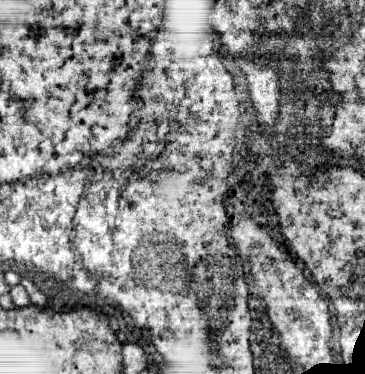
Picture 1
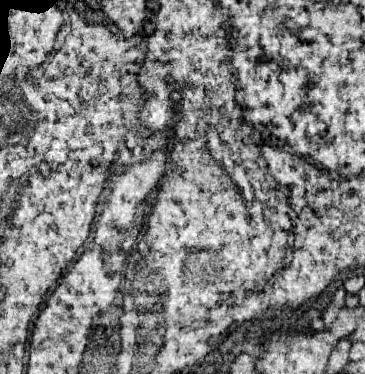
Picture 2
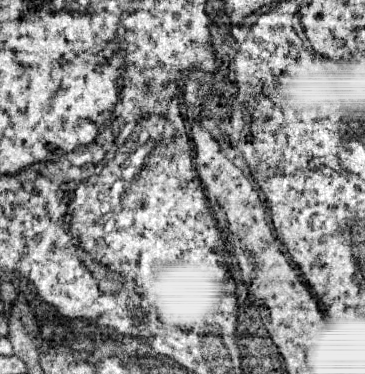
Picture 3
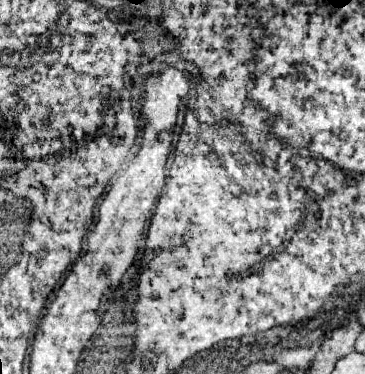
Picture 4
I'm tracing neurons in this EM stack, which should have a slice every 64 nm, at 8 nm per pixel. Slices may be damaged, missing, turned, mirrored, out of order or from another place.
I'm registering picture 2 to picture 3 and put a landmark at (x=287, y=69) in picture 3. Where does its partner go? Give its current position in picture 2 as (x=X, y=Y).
(x=77, y=69)

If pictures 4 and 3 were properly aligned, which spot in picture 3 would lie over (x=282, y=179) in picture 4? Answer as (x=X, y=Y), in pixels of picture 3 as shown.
(x=82, y=179)

